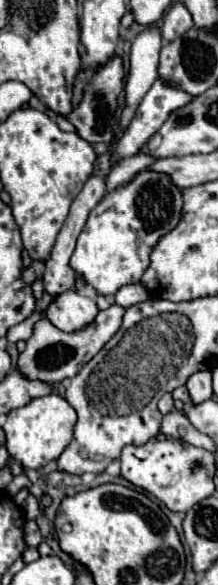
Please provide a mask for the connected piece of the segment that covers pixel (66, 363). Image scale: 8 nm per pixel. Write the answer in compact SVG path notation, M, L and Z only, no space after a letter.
M114 303L106 311L100 311L92 325L88 325L86 329L76 331L76 333L64 333L64 331L56 329L48 319L38 321L34 325L32 337L26 341L24 353L20 353L18 369L30 379L40 379L50 385L60 383L66 377L74 377L82 369L82 365L86 361L90 361L110 341L110 337L118 331L124 313L126 313L126 309Z

